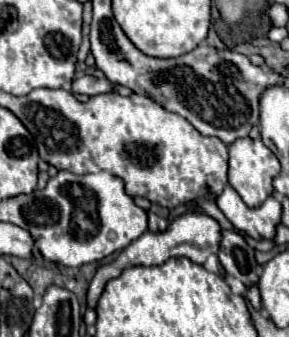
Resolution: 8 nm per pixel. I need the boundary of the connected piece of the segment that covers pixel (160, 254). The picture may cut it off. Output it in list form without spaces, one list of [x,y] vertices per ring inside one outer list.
[[[188,210],[180,216],[176,216],[168,228],[164,232],[144,232],[138,240],[134,240],[128,248],[124,248],[118,258],[114,258],[110,264],[104,264],[96,270],[92,282],[90,282],[90,288],[88,288],[88,296],[86,296],[86,302],[88,302],[88,308],[94,308],[106,282],[110,278],[116,278],[120,276],[120,272],[128,266],[136,266],[136,264],[142,264],[142,266],[152,266],[152,264],[164,264],[168,258],[172,256],[186,256],[190,262],[194,264],[204,264],[206,258],[210,254],[216,254],[218,248],[220,248],[220,238],[222,238],[222,228],[220,224],[208,216],[208,214],[202,214],[202,212],[194,212],[194,210]]]

